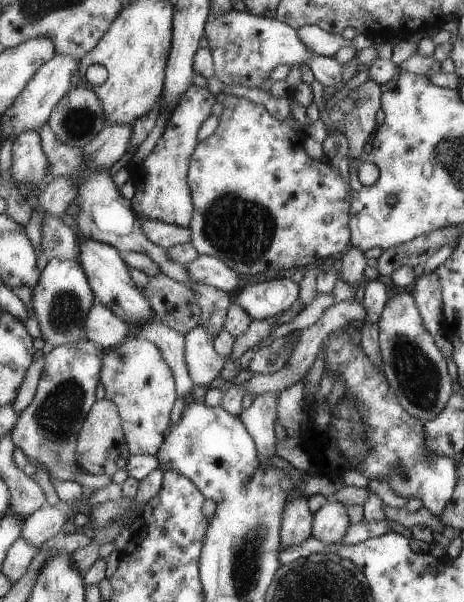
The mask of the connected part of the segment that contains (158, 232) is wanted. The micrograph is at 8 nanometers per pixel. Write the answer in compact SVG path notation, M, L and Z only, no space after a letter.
M149 219L140 221L140 230L154 246L166 250L174 245L184 244L184 242L190 243L189 228L176 227L169 223Z

